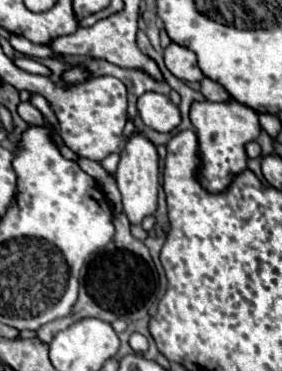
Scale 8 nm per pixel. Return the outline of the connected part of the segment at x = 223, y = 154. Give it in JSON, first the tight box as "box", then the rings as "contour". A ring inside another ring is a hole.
{"box":[191,100,261,192],"contour":[[[237,100],[231,102],[193,102],[191,106],[191,122],[199,136],[199,152],[203,166],[199,170],[199,180],[209,192],[223,192],[231,178],[239,172],[243,172],[243,156],[245,156],[245,144],[251,140],[257,140],[261,134],[259,114],[245,104],[239,104]]]}

